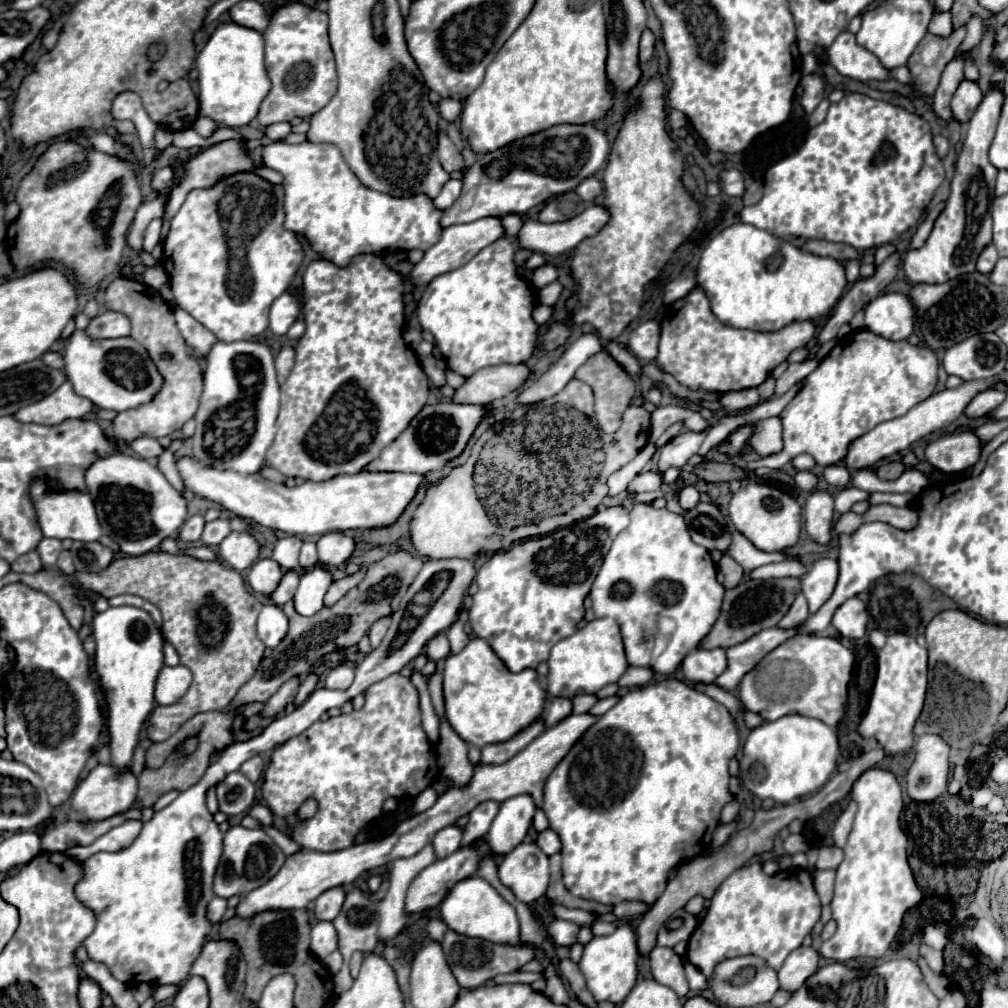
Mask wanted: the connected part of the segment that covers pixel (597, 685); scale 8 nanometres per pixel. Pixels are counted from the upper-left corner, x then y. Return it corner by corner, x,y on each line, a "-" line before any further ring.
595,619
581,627
575,635
559,641
551,649
547,661
547,693
549,697
567,697
573,699
579,693
597,693
609,683
617,683
619,677
627,671
629,663
625,659
621,629
613,619

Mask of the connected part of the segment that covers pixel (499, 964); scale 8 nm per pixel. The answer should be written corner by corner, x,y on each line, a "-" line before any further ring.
447,931
445,939
441,941
447,963
453,971
453,975
457,977
459,985
465,989
475,989
487,981
491,981
495,975
499,973
511,973
511,971
519,971
525,963
529,963
531,959
535,959
537,951
529,945
503,945
503,943
489,943
483,939
471,939
465,935
459,935
455,931

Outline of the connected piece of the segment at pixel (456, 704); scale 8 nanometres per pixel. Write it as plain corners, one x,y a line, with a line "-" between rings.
471,639
467,647
445,659
443,669
443,695
445,719
453,731
475,747
501,743
539,719
547,705
547,693
539,685
537,673
525,669
511,673
505,663
493,653
485,639

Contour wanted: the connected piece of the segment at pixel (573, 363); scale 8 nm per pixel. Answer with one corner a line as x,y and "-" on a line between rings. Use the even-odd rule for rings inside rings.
597,333
581,335
565,349
565,353
539,379
533,381
529,389
525,389
519,395
519,403
531,405
557,395
575,377
575,371
599,351
603,351
603,343

